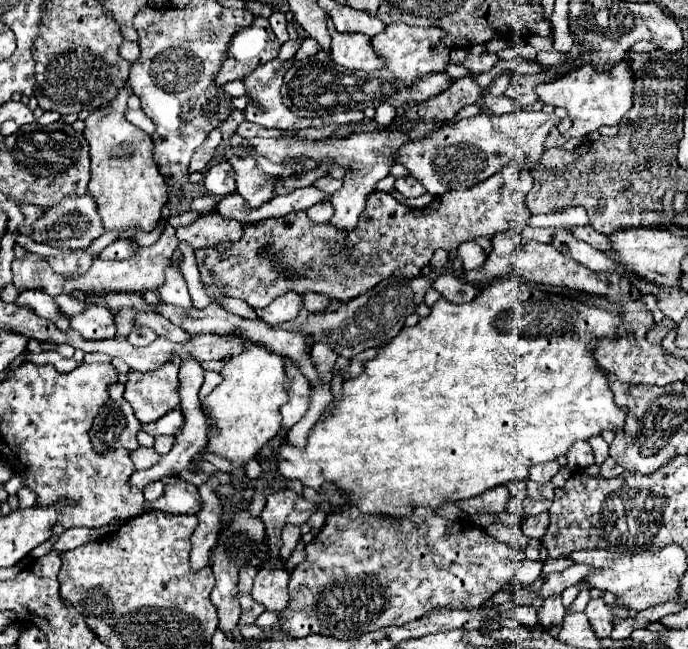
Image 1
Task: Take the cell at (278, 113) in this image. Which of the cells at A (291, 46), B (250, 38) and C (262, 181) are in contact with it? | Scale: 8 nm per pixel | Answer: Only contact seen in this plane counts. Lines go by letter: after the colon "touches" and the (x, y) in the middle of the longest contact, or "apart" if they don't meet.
A: touches (284, 61)
B: touches (258, 67)
C: apart

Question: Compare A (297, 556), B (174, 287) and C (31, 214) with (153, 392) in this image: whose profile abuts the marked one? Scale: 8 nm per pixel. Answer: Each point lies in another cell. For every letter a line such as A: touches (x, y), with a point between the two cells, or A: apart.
A: apart
B: apart
C: apart

